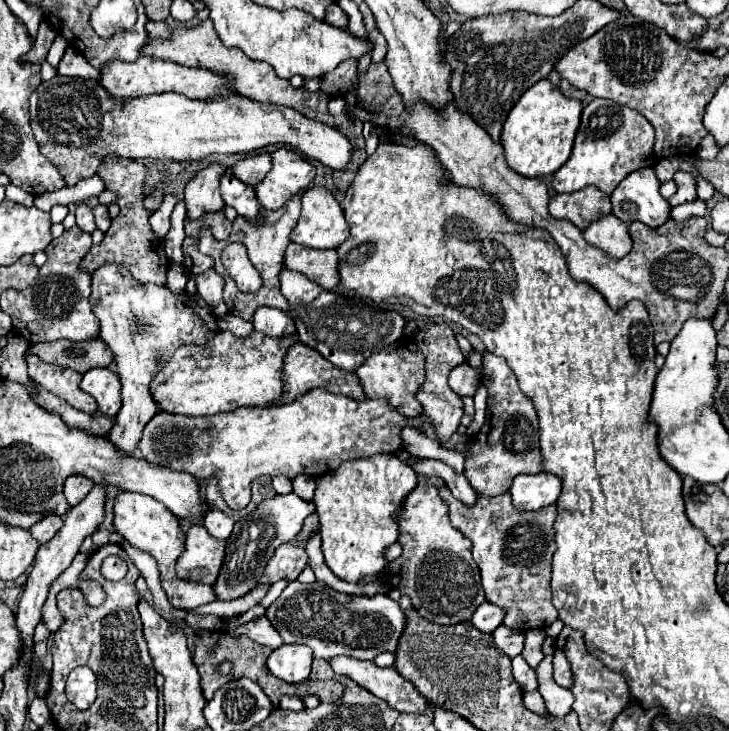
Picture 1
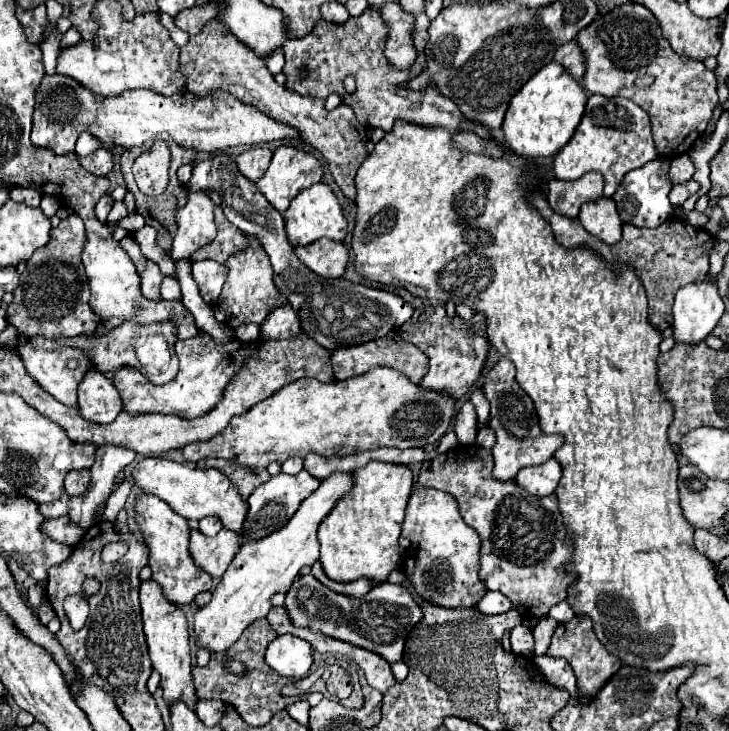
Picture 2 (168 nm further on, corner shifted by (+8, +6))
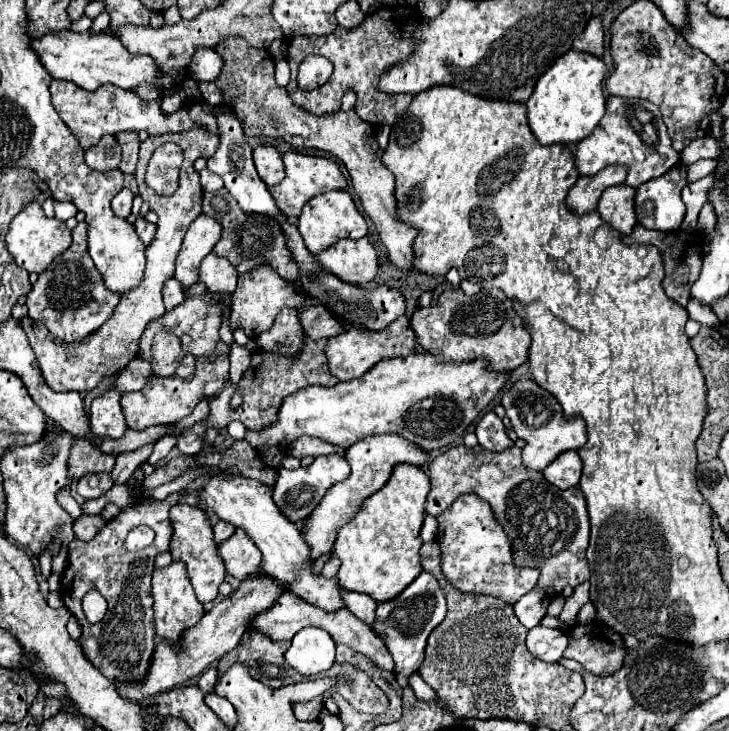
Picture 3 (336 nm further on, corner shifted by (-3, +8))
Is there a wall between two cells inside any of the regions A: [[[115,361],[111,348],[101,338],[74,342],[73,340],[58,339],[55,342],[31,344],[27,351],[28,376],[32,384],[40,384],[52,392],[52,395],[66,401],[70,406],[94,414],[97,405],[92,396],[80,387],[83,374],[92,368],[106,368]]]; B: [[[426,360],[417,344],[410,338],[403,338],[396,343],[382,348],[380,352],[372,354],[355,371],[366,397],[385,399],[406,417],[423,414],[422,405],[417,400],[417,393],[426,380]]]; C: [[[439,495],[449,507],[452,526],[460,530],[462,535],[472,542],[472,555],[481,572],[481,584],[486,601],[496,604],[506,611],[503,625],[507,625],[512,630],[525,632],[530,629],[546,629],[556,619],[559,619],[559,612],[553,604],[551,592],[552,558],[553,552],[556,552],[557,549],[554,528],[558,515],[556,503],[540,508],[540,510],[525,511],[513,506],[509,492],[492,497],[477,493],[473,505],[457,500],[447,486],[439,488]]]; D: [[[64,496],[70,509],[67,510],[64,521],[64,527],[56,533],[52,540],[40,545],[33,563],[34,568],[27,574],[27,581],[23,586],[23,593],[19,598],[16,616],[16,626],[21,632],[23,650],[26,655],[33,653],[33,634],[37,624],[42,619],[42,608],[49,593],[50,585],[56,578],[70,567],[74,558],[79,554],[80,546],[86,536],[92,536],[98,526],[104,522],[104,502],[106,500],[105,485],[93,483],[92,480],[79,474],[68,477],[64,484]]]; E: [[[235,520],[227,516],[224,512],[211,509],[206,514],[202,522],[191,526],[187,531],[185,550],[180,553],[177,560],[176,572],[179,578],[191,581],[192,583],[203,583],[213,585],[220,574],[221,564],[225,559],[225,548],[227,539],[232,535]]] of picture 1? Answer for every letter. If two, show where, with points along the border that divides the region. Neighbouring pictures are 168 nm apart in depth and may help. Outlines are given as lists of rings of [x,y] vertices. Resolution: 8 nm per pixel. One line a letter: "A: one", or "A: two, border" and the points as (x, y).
A: two, border (27, 357), (36, 354), (44, 362), (75, 368), (82, 374)
B: one
C: one
D: two, border (94, 483), (89, 492), (80, 501), (71, 506)
E: two, border (202, 522), (203, 527), (209, 533), (216, 538), (226, 540)

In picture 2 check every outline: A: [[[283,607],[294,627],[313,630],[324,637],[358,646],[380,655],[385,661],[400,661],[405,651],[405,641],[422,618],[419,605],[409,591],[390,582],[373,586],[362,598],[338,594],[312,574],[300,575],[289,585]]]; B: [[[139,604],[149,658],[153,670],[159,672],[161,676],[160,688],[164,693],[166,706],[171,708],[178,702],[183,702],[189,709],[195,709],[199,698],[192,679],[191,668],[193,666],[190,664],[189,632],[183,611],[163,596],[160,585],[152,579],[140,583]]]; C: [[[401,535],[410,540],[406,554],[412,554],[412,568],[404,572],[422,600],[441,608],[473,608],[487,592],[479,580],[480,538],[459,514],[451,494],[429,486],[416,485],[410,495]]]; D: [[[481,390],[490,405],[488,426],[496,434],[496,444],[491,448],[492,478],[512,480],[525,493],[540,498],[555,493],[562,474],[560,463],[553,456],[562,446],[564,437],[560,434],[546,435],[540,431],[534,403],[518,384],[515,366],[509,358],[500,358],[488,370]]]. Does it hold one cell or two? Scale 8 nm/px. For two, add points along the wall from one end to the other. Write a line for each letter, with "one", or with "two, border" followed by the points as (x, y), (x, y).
A: one
B: one
C: one
D: two, border (552, 458), (550, 457), (536, 465), (522, 467), (513, 477), (513, 481)

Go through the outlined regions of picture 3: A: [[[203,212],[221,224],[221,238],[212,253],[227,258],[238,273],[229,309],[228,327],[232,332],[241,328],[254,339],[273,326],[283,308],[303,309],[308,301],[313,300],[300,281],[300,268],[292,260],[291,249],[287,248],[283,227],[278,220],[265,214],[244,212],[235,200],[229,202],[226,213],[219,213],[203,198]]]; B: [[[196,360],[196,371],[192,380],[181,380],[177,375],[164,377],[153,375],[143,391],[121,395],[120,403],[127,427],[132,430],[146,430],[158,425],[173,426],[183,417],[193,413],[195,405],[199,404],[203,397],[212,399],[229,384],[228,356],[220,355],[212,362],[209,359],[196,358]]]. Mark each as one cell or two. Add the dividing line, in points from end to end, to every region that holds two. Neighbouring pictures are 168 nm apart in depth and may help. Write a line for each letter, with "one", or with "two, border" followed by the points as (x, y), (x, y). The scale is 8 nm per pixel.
A: two, border (238, 275), (247, 273), (258, 265), (268, 264), (308, 300)
B: one

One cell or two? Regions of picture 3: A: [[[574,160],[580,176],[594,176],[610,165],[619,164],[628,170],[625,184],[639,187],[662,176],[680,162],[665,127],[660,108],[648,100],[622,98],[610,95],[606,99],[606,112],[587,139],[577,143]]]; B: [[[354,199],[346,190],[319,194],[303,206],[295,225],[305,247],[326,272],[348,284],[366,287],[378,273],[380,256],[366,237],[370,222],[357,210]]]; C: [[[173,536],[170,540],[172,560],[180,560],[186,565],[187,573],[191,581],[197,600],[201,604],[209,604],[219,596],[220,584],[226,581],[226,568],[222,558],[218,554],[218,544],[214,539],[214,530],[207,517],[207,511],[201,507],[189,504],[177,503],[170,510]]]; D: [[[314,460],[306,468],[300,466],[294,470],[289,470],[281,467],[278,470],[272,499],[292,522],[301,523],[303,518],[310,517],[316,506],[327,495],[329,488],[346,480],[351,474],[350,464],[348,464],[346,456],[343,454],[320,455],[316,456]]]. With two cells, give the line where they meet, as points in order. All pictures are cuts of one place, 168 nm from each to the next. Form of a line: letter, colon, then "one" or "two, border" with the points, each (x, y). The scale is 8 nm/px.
A: one
B: two, border (365, 237), (356, 239), (344, 237), (315, 256)
C: one
D: one

